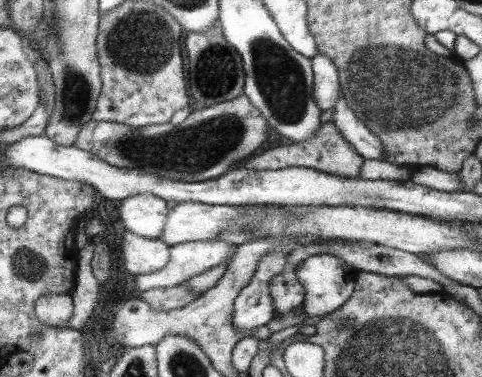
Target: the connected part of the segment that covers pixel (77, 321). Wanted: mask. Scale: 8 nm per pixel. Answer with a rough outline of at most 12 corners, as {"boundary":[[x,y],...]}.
{"boundary":[[94,235],[80,251],[66,328],[86,327],[98,307],[100,284],[92,264]]}

